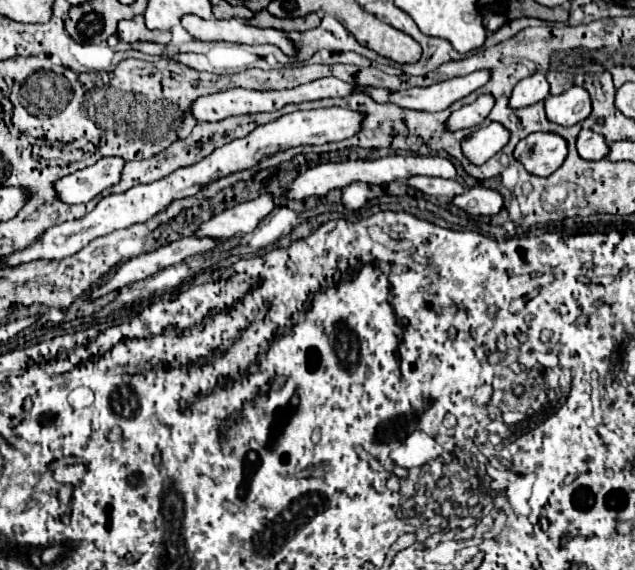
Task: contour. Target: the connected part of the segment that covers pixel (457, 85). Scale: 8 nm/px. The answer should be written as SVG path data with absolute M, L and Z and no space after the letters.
M478 69L474 73L468 73L464 77L446 79L440 83L434 83L430 87L412 87L406 91L390 93L386 89L360 89L372 95L378 103L396 103L404 109L418 109L418 111L444 111L458 99L470 95L472 91L486 85L490 79L490 69Z

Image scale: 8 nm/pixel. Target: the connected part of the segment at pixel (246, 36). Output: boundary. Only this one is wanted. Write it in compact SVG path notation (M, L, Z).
M194 15L182 17L182 25L200 41L232 41L232 43L272 43L278 45L284 53L292 55L296 49L286 39L284 31L278 29L260 29L246 25L246 21L240 19L200 19Z

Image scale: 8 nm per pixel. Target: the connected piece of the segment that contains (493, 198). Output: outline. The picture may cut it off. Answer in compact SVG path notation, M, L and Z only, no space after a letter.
M476 185L464 195L454 197L454 205L464 209L468 215L496 215L504 207L504 199L498 191Z

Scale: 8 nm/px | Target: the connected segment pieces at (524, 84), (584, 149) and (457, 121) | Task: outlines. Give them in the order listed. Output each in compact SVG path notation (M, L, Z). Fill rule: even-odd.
M536 71L534 75L522 79L510 97L510 107L512 109L522 109L528 105L534 105L550 95L550 85L546 81L546 75L542 71Z
M584 127L580 131L576 147L578 147L578 153L582 159L604 159L606 153L610 153L608 141L600 133L594 133L588 127Z
M480 95L474 103L464 105L462 109L454 111L446 123L446 127L450 131L458 131L458 129L466 129L466 127L474 127L478 123L482 123L490 109L494 107L494 97L492 95Z

